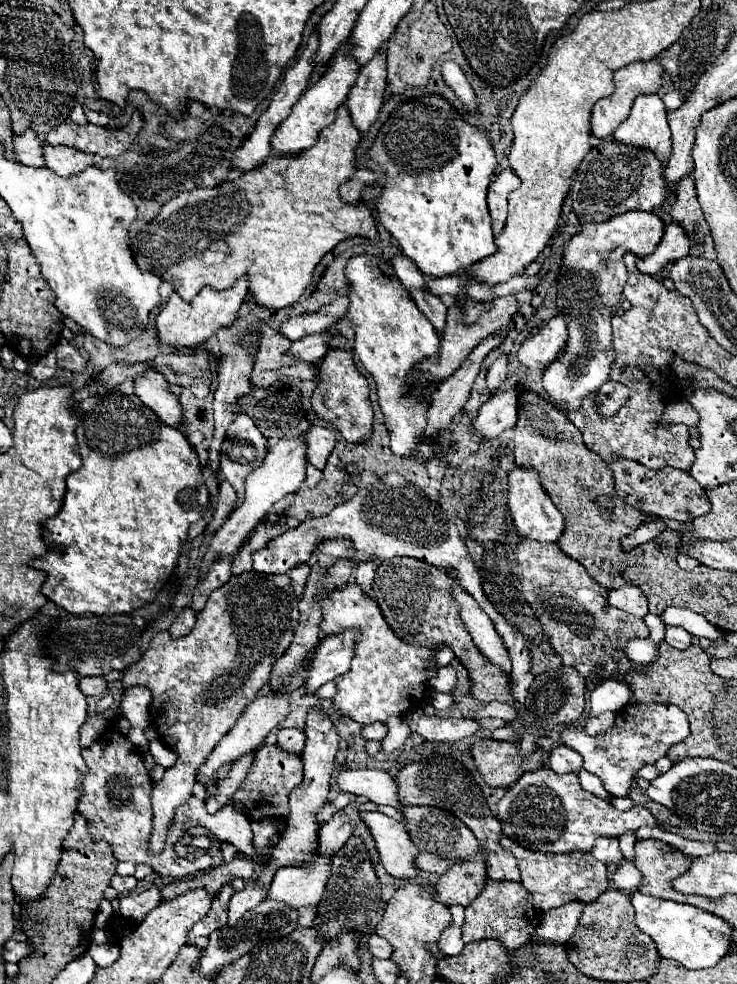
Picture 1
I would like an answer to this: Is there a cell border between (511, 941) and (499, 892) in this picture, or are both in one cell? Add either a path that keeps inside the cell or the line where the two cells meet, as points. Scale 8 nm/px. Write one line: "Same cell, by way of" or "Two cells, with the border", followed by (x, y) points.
Same cell, by way of (503, 937)

